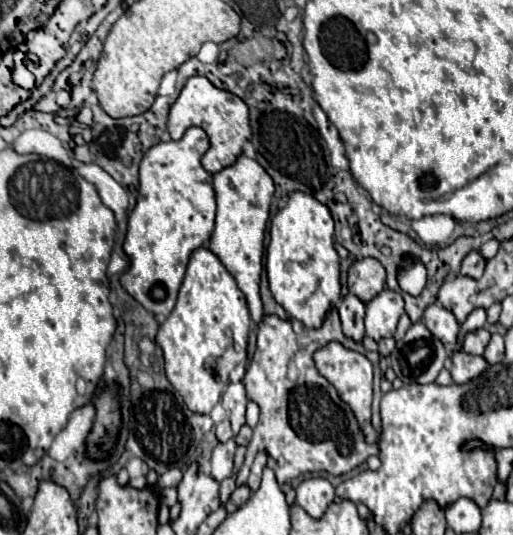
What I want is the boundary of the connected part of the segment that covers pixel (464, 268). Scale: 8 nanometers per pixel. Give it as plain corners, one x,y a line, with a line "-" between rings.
473,250
471,254
467,254
467,258
463,258
461,262
461,274
465,276
471,276
471,278
481,278
483,276
483,270
485,270
485,258

